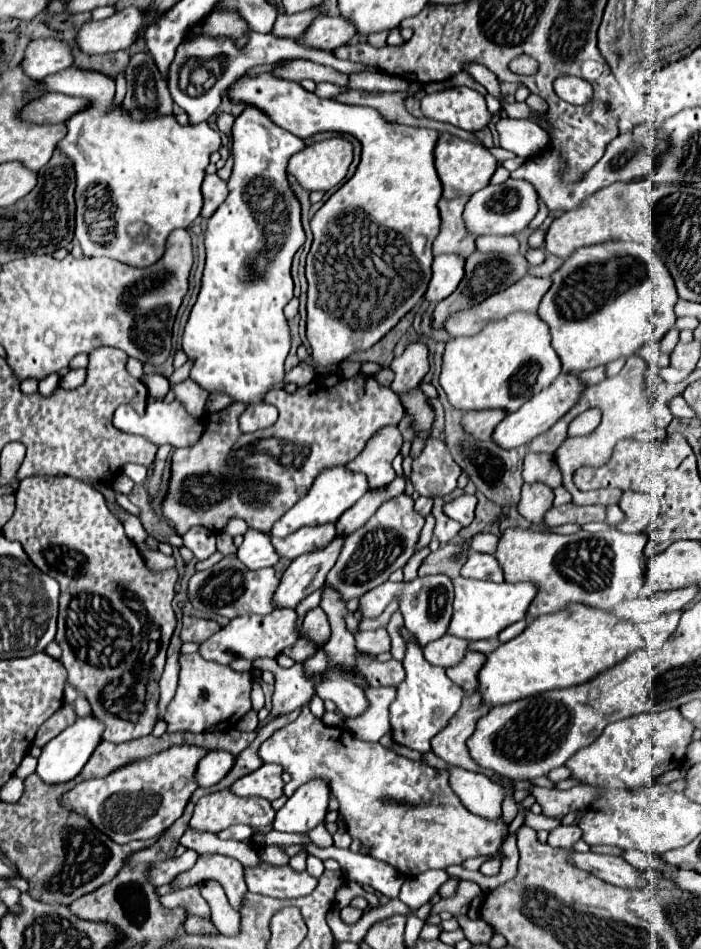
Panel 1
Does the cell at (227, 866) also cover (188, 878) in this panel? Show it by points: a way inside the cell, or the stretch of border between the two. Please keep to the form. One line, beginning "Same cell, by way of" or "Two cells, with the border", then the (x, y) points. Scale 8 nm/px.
Same cell, by way of (207, 871)

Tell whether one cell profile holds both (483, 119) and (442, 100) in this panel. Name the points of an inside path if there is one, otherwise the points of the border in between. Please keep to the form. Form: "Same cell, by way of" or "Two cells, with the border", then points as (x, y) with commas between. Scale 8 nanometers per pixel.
Same cell, by way of (478, 106), (461, 100), (451, 94)

